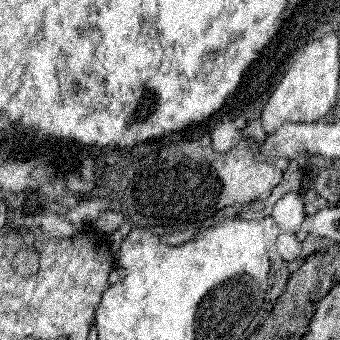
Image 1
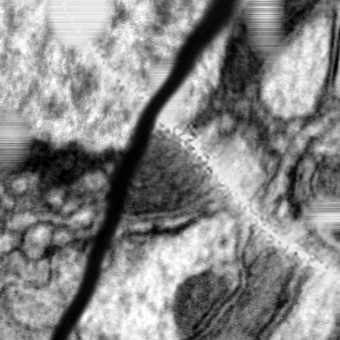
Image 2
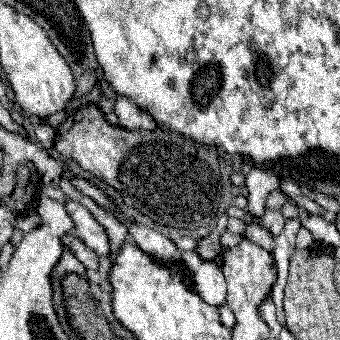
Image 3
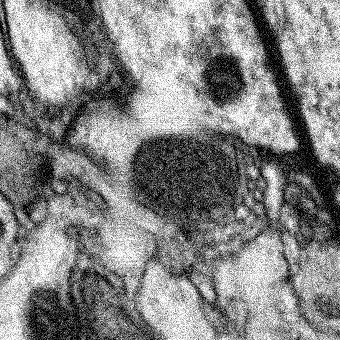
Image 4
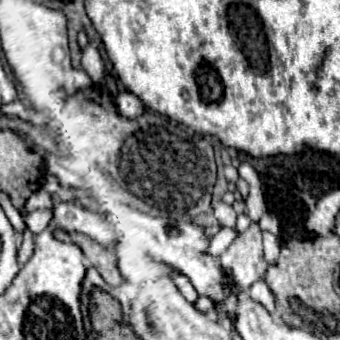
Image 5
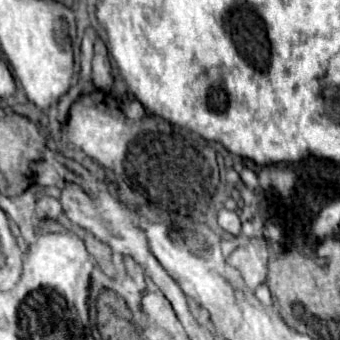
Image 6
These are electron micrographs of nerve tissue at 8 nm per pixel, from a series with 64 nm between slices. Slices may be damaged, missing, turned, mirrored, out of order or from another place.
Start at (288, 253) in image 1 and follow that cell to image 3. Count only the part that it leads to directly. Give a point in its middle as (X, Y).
(94, 236)

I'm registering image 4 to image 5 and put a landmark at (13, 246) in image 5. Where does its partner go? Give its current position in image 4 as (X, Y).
(15, 236)

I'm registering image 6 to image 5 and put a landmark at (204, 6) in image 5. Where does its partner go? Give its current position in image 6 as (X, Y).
(208, 13)

